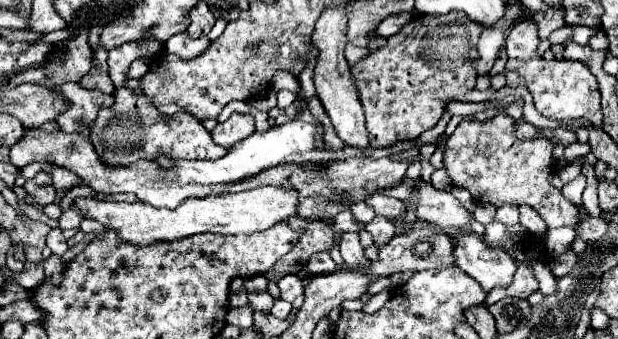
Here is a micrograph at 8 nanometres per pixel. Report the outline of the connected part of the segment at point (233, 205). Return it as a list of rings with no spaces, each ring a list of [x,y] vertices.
[[[258,187],[244,193],[218,195],[206,199],[186,199],[176,209],[158,209],[148,203],[114,203],[78,197],[74,207],[82,213],[84,219],[94,219],[104,225],[108,231],[114,231],[120,241],[132,245],[150,245],[156,241],[176,241],[182,237],[192,237],[198,233],[222,233],[222,235],[240,235],[270,229],[274,223],[288,219],[296,213],[298,195],[288,189],[278,187]]]

